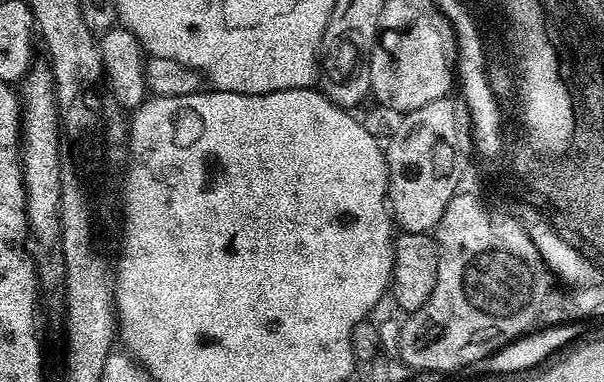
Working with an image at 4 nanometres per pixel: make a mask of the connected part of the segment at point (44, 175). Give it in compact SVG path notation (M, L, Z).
M32 66L21 83L21 97L25 102L25 110L21 115L21 162L23 183L27 186L29 231L36 244L47 243L47 239L60 241L63 234L61 200L65 170L64 164L59 164L61 104L56 94L53 71L50 66L39 66Z

